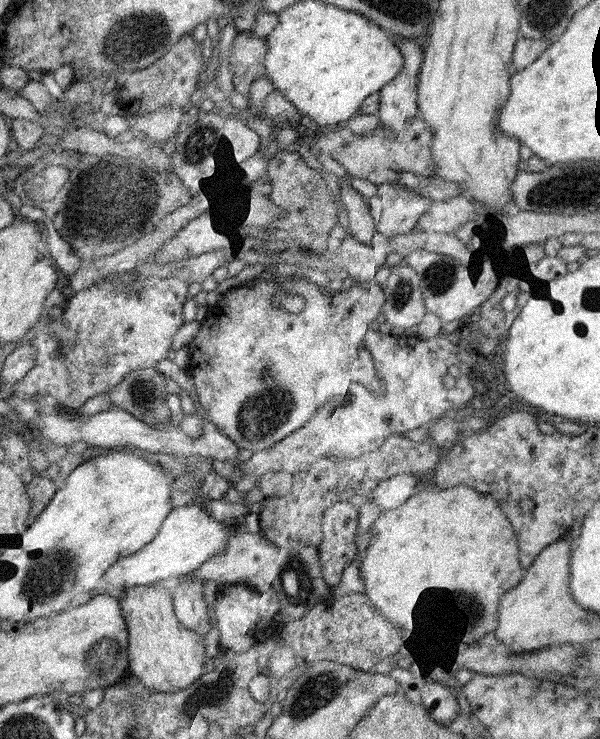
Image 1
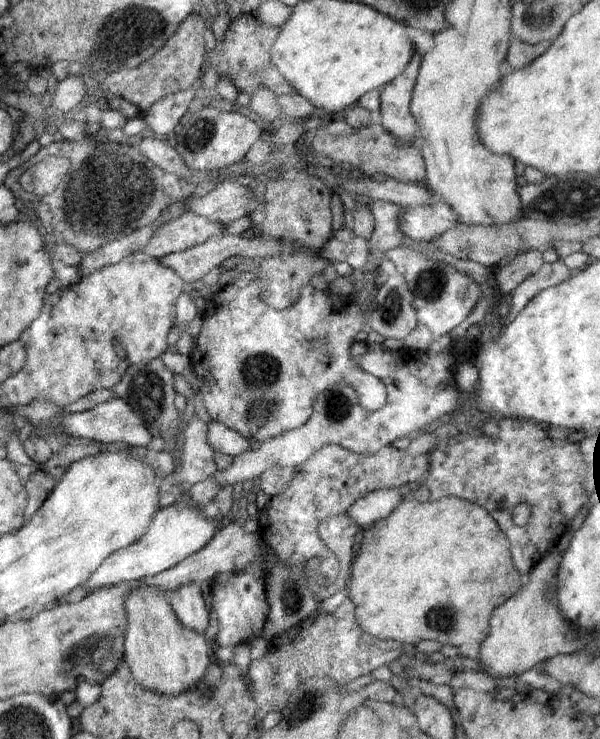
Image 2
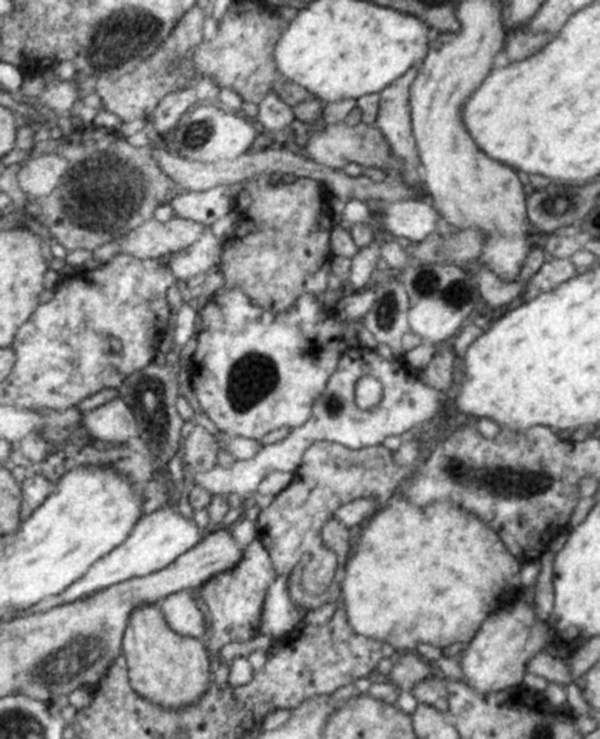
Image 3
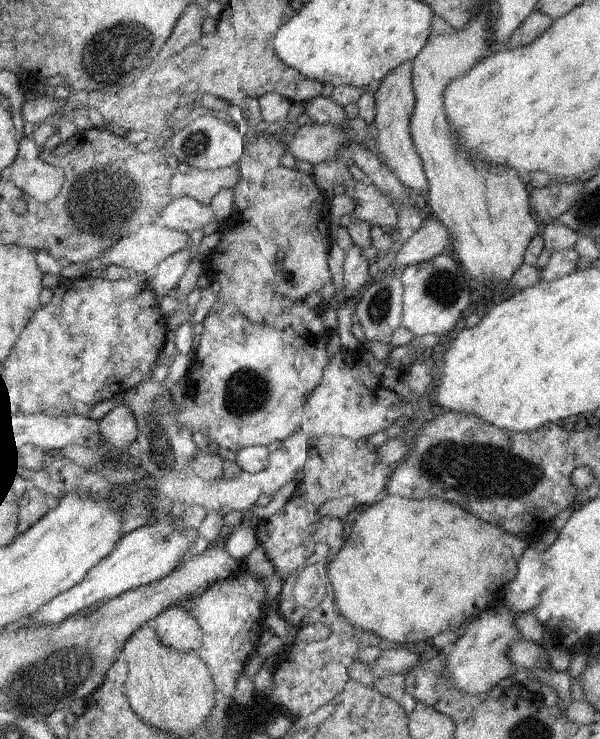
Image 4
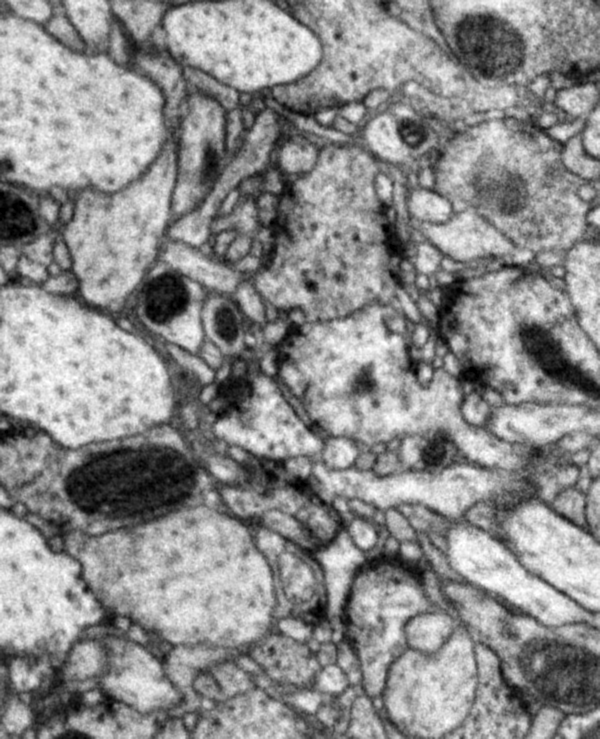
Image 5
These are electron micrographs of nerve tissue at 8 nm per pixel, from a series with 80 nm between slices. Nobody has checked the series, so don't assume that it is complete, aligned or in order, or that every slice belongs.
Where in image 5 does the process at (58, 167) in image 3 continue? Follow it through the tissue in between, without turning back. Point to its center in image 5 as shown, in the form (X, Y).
(575, 161)

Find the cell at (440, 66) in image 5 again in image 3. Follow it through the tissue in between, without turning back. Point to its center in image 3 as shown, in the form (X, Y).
(242, 58)

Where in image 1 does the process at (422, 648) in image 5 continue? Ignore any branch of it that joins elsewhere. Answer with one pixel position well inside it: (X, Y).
(189, 604)

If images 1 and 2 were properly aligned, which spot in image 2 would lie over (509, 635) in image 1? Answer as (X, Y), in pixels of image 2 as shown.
(506, 643)

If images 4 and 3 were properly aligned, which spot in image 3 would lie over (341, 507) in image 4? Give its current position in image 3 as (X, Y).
(342, 516)

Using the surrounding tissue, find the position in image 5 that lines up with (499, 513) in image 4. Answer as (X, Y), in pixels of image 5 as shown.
(99, 522)

